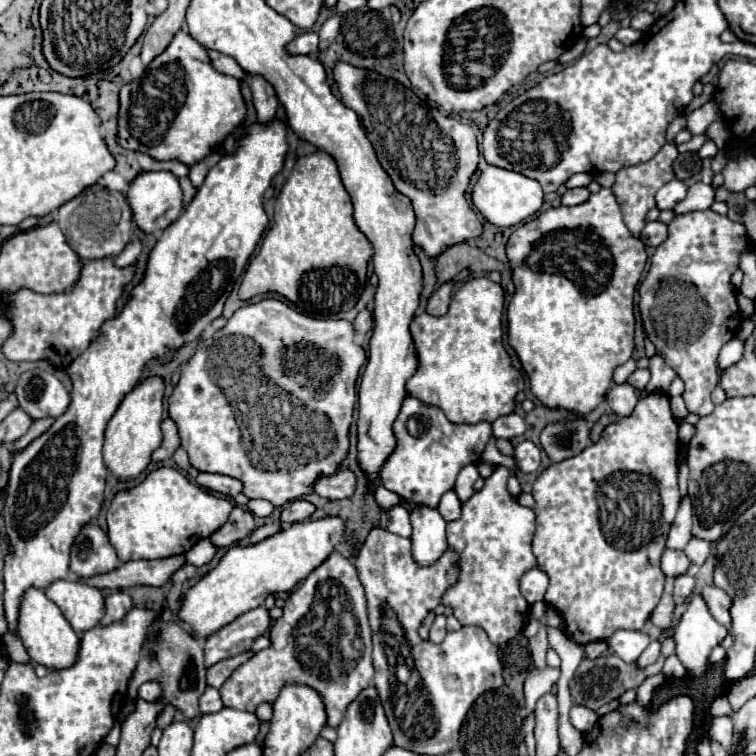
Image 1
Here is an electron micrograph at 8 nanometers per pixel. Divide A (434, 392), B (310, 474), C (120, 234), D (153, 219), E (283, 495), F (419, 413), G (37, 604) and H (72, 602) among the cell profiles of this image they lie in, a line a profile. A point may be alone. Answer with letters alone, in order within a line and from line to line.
A
B E
C
D
F
G
H

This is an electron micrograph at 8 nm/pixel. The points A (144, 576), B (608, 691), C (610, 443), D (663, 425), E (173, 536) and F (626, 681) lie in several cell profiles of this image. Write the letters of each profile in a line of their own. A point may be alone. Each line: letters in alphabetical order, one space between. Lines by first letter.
A
B F
C D
E

